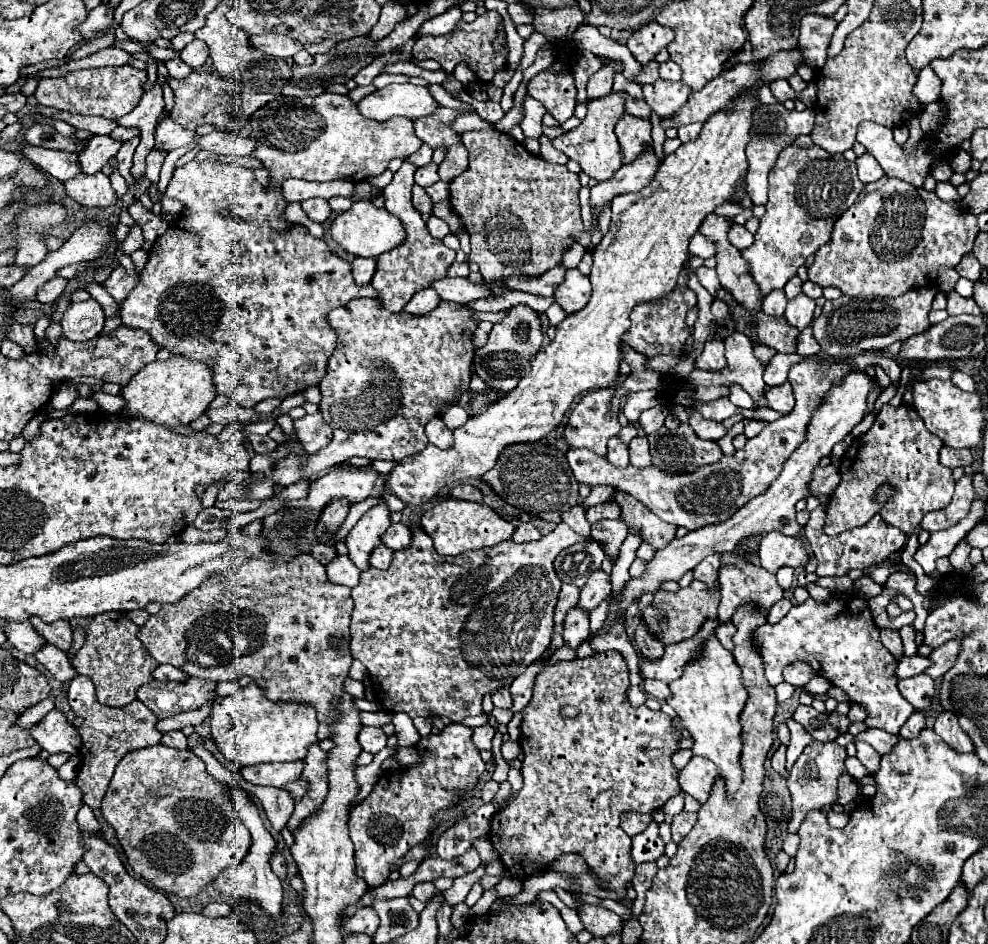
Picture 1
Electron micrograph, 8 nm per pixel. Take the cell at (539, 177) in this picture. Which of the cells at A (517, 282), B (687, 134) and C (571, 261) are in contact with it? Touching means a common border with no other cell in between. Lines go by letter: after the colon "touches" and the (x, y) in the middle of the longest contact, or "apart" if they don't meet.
A: touches (526, 276)
B: apart
C: touches (564, 253)

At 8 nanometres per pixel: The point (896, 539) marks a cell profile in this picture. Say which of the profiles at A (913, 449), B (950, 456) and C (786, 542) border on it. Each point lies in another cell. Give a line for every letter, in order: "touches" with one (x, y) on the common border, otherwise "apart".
A: touches (860, 525)
B: apart
C: touches (808, 548)

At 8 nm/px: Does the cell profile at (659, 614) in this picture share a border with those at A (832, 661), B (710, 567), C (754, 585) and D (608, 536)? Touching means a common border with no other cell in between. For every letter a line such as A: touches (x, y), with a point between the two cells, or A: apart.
A: apart
B: touches (703, 581)
C: touches (719, 601)
D: apart

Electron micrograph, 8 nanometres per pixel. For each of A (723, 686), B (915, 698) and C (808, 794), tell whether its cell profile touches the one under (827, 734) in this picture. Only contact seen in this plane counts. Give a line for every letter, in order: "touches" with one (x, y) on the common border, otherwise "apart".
A: apart
B: apart
C: touches (824, 742)

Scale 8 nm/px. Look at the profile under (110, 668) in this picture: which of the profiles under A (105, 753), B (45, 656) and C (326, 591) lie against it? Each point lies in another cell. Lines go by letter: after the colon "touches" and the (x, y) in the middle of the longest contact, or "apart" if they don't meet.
A: touches (97, 699)
B: touches (74, 668)
C: touches (145, 647)

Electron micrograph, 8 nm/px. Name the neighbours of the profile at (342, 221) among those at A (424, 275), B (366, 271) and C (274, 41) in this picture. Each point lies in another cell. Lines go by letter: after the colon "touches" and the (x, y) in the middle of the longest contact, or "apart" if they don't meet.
A: touches (403, 229)
B: touches (365, 257)
C: apart

